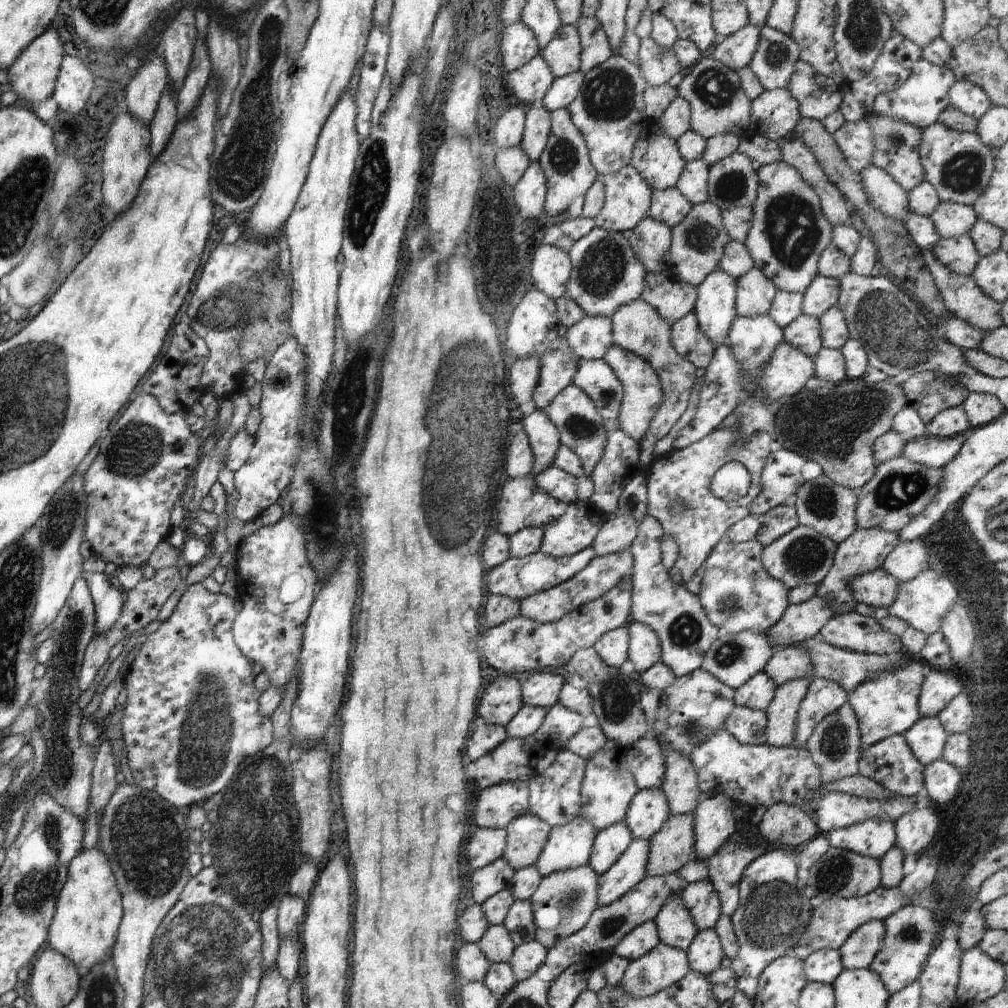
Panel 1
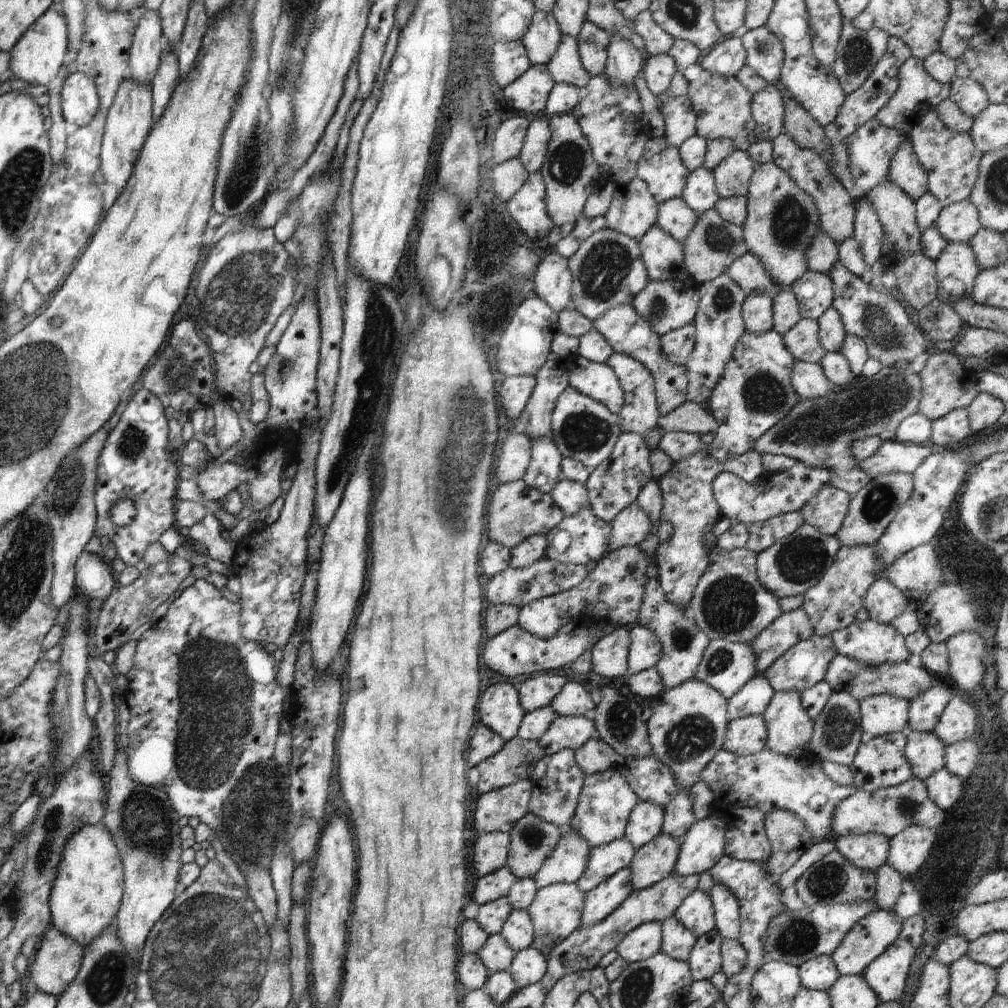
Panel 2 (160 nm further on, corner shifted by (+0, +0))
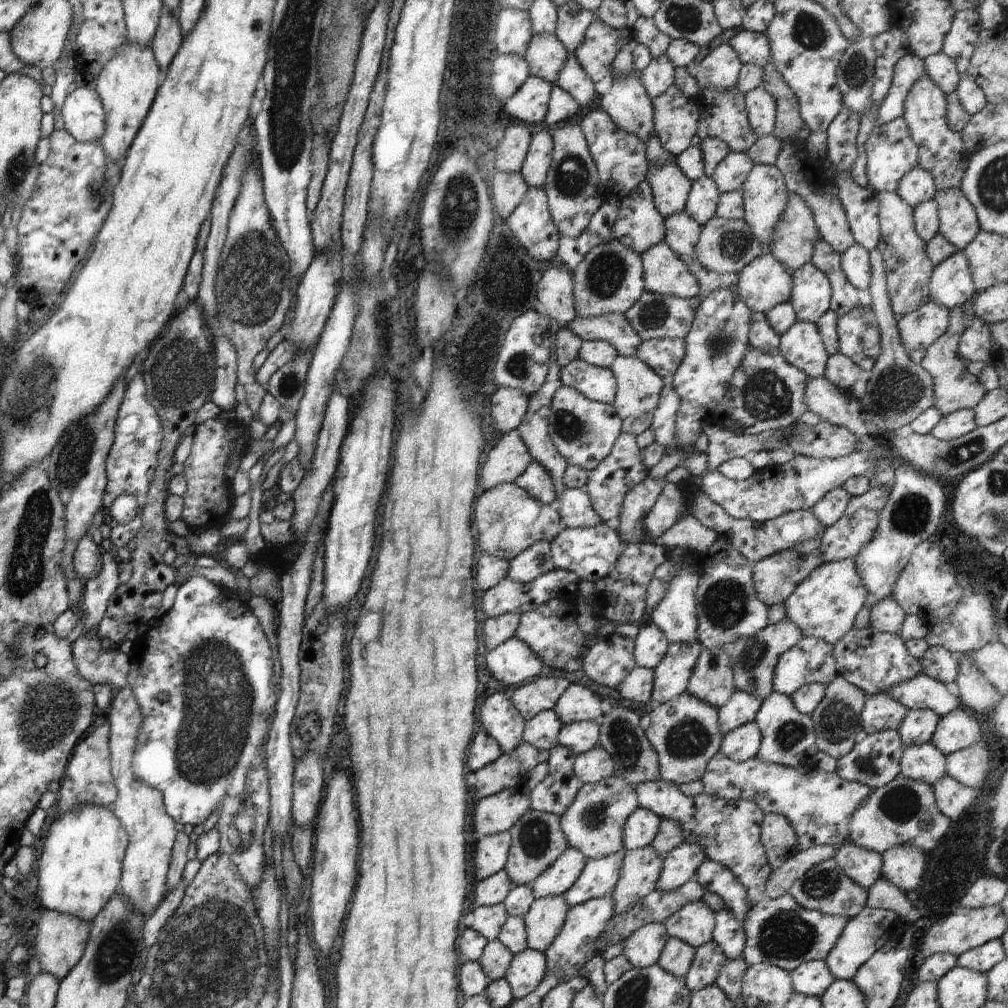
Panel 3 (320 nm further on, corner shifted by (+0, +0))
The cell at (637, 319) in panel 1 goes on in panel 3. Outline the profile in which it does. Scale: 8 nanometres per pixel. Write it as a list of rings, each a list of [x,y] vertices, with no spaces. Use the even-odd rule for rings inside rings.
[[[607,314],[601,317],[576,317],[566,326],[583,341],[610,343],[619,355],[634,357],[641,345],[640,335],[630,326],[624,315]]]

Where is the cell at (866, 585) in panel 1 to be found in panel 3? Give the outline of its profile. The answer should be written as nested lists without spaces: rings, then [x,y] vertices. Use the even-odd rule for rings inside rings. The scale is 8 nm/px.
[[[892,596],[886,597],[870,609],[868,628],[879,633],[898,635],[906,617],[897,600]]]

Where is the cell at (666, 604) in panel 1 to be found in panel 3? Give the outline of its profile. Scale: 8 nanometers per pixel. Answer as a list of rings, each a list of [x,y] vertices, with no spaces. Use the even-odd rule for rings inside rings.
[[[698,640],[683,645],[669,643],[667,653],[653,670],[652,701],[664,704],[666,701],[679,697],[682,693],[686,693],[690,675],[702,648],[703,646]]]

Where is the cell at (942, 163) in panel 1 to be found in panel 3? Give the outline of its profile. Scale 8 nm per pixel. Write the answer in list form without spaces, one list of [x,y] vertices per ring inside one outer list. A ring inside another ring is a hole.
[[[925,70],[908,91],[903,117],[918,149],[918,166],[932,175],[936,191],[962,188],[963,176],[974,152],[967,149],[961,133],[952,131],[948,126],[946,94],[936,86]]]

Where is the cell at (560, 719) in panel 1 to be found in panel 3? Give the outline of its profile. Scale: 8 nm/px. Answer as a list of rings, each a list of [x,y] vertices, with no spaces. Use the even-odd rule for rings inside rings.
[[[580,721],[563,725],[557,736],[560,745],[569,748],[575,755],[581,755],[599,744],[599,721]]]

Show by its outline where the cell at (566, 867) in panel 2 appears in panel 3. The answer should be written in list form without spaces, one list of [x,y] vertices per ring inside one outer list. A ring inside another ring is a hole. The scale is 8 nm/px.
[[[568,847],[544,872],[533,880],[530,888],[535,899],[560,896],[568,892],[580,876],[588,859],[574,847]]]

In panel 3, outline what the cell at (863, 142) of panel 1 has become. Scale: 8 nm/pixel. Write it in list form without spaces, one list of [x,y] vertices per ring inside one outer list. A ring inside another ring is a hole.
[[[903,116],[881,125],[875,124],[866,139],[865,153],[867,156],[867,177],[876,193],[879,190],[895,191],[900,179],[910,172],[910,169],[918,166],[918,149]]]

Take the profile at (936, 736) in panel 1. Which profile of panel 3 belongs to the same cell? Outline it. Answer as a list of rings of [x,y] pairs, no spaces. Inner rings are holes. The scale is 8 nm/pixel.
[[[931,742],[906,747],[901,757],[901,773],[933,787],[946,775],[946,757]]]

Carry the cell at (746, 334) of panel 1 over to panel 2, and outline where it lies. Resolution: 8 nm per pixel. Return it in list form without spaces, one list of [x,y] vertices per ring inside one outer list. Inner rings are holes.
[[[773,328],[762,334],[754,334],[746,331],[742,338],[734,346],[732,357],[724,367],[723,375],[711,392],[707,405],[708,411],[718,423],[715,430],[716,435],[709,443],[709,453],[718,462],[724,462],[728,458],[735,458],[751,450],[752,445],[767,430],[778,424],[799,403],[799,395],[791,383],[795,358],[783,343],[783,336],[780,336]]]

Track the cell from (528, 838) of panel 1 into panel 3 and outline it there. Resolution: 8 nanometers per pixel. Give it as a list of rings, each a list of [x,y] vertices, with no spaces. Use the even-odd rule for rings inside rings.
[[[530,809],[509,830],[511,847],[504,867],[514,886],[529,885],[569,847],[562,832],[559,816]]]

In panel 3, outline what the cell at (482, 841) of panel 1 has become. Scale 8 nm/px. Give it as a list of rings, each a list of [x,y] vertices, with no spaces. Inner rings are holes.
[[[509,831],[479,837],[474,854],[476,878],[481,881],[498,871],[504,871],[510,847]]]

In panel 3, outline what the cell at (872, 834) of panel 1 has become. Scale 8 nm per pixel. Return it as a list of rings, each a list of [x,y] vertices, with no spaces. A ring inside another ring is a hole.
[[[852,842],[839,847],[834,859],[848,878],[866,890],[881,877],[881,854]]]

